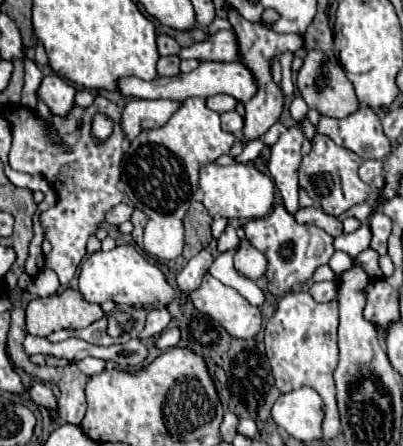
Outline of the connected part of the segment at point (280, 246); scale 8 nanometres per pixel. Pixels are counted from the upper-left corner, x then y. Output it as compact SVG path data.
M277 204L267 216L255 218L243 224L247 240L267 256L269 270L269 292L273 296L283 296L293 288L293 284L305 284L311 280L315 268L327 264L333 256L333 238L313 224L297 224L295 218L285 210L283 204Z

